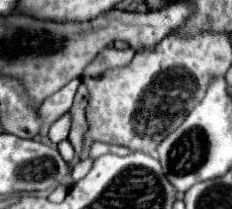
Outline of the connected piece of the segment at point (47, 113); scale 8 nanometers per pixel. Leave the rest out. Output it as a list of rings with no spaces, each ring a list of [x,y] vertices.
[[[72,79],[68,85],[64,85],[60,91],[56,91],[54,95],[50,95],[42,105],[40,105],[40,119],[42,119],[42,129],[40,129],[40,137],[48,135],[48,127],[60,119],[70,107],[72,107],[72,99],[76,95],[76,89],[82,81],[80,79]]]

